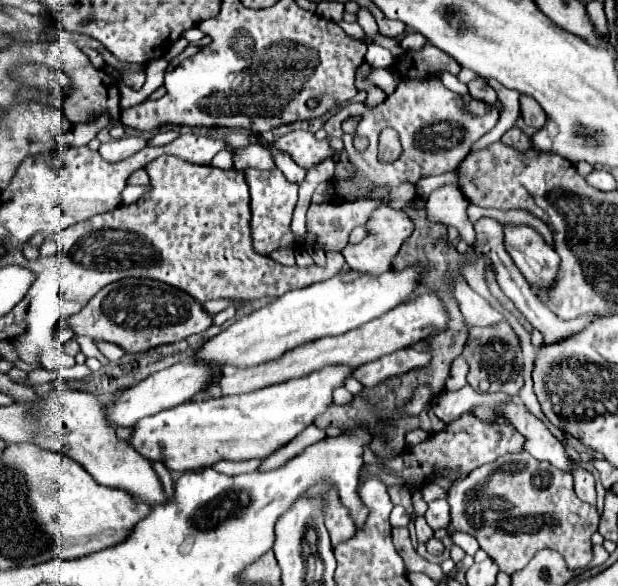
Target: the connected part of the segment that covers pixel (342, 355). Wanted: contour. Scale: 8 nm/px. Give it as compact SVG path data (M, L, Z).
M422 294L414 302L398 304L398 308L392 308L386 312L386 316L378 316L362 328L354 328L350 332L344 332L340 336L328 336L322 340L314 340L310 344L302 344L286 356L280 356L278 360L254 366L254 368L238 368L234 374L224 374L218 382L210 382L206 392L200 394L200 398L214 398L214 396L232 396L242 392L256 392L258 388L268 388L270 384L280 384L292 378L302 378L318 368L330 366L330 364L346 364L350 368L358 368L362 364L368 364L384 354L396 352L400 348L408 348L426 336L442 330L446 326L446 312L442 308L442 302L436 294Z

